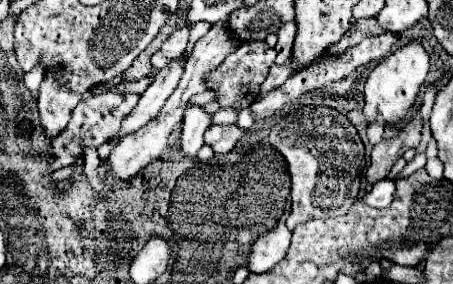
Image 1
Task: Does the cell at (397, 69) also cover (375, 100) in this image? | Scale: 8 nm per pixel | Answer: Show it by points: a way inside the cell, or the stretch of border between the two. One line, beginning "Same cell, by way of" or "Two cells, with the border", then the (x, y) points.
Same cell, by way of (390, 86)

